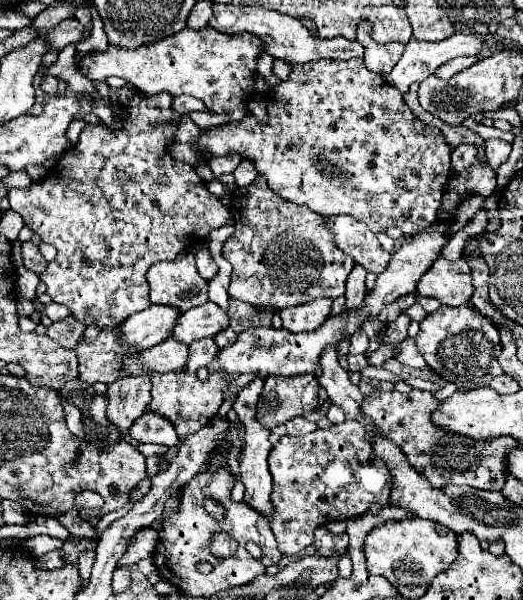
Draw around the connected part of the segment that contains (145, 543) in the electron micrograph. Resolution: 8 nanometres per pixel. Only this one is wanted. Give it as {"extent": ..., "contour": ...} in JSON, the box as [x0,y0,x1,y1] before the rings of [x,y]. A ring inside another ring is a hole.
{"extent":[118,529,158,567],"contour":[[[144,529],[144,531],[138,531],[130,545],[128,545],[128,551],[124,553],[124,557],[120,559],[118,567],[128,567],[128,565],[136,565],[138,561],[146,559],[146,557],[152,557],[154,555],[154,547],[158,543],[158,533],[154,529]]]}

